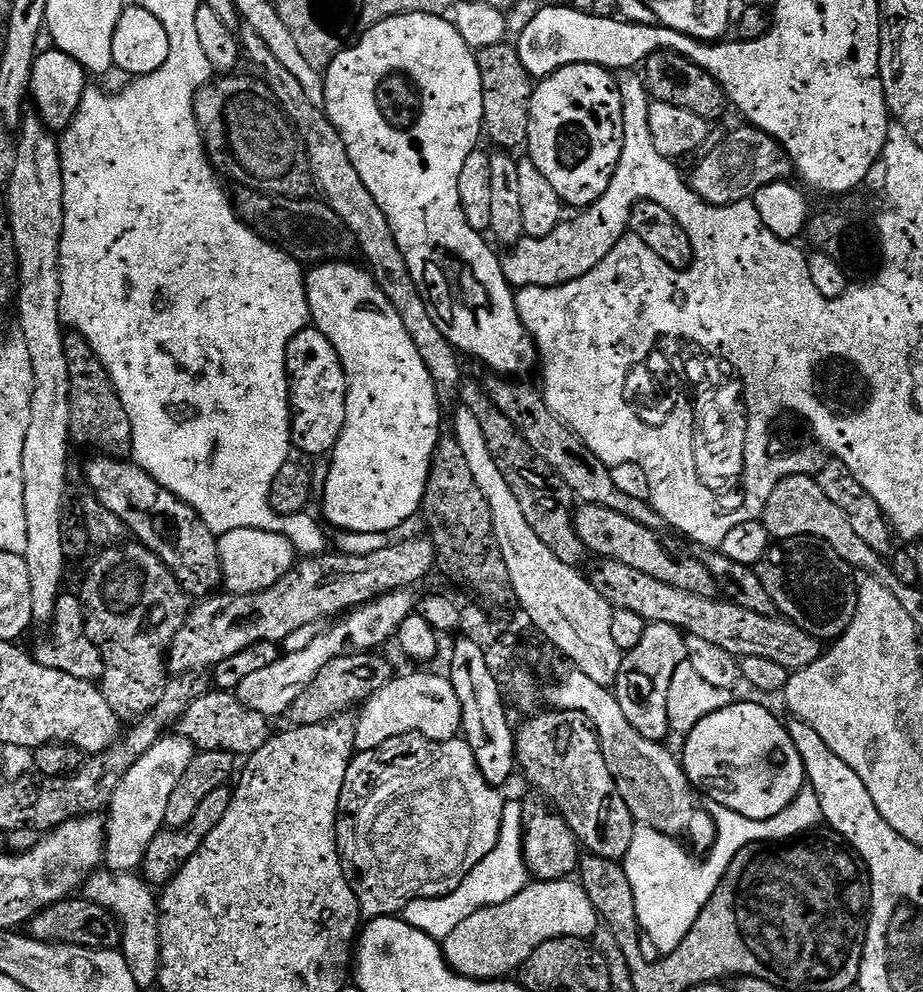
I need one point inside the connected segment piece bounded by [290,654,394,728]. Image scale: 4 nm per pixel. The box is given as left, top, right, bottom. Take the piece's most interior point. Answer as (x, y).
(351, 679)

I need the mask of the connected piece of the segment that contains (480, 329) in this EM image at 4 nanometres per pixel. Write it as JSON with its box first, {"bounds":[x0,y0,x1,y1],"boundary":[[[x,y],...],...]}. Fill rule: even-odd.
{"bounds":[323,14,538,378],"boundary":[[[402,14],[394,18],[386,18],[382,22],[378,22],[367,34],[361,36],[351,46],[339,52],[334,58],[334,62],[323,73],[324,78],[324,102],[323,109],[328,113],[328,120],[338,130],[338,134],[342,138],[342,142],[346,146],[346,150],[350,154],[350,162],[354,162],[354,170],[358,170],[358,178],[362,178],[362,182],[366,182],[366,190],[370,190],[370,194],[374,194],[374,202],[378,202],[378,206],[382,206],[382,214],[386,214],[386,222],[390,222],[390,230],[394,230],[394,242],[398,242],[398,250],[402,250],[402,258],[406,258],[406,266],[410,266],[410,274],[414,274],[414,282],[418,286],[418,290],[422,294],[422,298],[426,302],[426,306],[430,310],[430,314],[436,319],[438,330],[442,330],[442,334],[452,343],[452,347],[457,353],[463,354],[465,357],[473,356],[476,360],[481,360],[486,367],[489,368],[489,373],[499,374],[504,378],[520,378],[523,372],[528,372],[532,367],[537,367],[538,357],[536,354],[536,346],[523,326],[523,322],[519,320],[518,310],[515,306],[516,292],[514,291],[508,279],[504,277],[504,266],[499,255],[488,249],[489,241],[485,239],[481,233],[474,230],[474,226],[470,226],[470,222],[466,222],[466,214],[462,214],[462,206],[458,198],[458,178],[462,178],[462,166],[466,162],[466,158],[470,158],[472,152],[477,151],[479,140],[482,140],[482,129],[484,126],[484,111],[482,110],[482,74],[478,70],[478,62],[476,61],[476,52],[462,40],[462,35],[459,34],[453,21],[442,16],[431,16],[430,14]]]}

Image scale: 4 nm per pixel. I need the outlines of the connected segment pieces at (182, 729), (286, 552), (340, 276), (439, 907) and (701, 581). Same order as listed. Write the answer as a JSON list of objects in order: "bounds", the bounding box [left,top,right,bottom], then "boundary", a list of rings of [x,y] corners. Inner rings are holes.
[{"bounds":[178,690,274,758],"boundary":[[[210,690],[202,698],[182,714],[178,725],[179,735],[185,736],[187,740],[202,752],[229,752],[237,758],[247,758],[258,750],[274,735],[269,717],[250,710],[230,692]]]},{"bounds":[216,530,298,596],"boundary":[[[230,530],[216,541],[224,575],[223,587],[234,596],[258,594],[291,572],[298,563],[298,553],[282,534],[266,530]]]},{"bounds":[306,262,442,534],"boundary":[[[325,262],[315,265],[306,276],[311,323],[319,332],[326,334],[334,346],[348,383],[346,422],[330,453],[329,477],[322,495],[324,516],[341,533],[392,534],[395,528],[402,527],[424,507],[434,450],[442,438],[442,409],[430,370],[426,370],[426,362],[422,362],[418,346],[410,342],[410,334],[406,334],[406,326],[402,318],[398,318],[398,310],[390,306],[390,298],[382,294],[367,267],[352,263]]]},{"bounds":[402,799,530,942],"boundary":[[[509,799],[502,810],[502,830],[498,834],[498,842],[474,870],[454,890],[445,896],[429,900],[415,900],[404,907],[402,918],[410,926],[422,930],[430,938],[443,942],[461,922],[466,922],[470,914],[478,914],[478,910],[498,906],[510,902],[518,893],[527,888],[530,873],[524,864],[524,827],[522,826],[522,803],[519,799]]]},{"bounds":[573,503,718,597],"boundary":[[[581,503],[573,513],[575,532],[582,539],[585,549],[595,557],[620,562],[624,566],[655,578],[658,582],[667,582],[678,586],[678,590],[690,590],[690,594],[715,597],[718,589],[710,570],[706,570],[699,555],[691,556],[684,548],[667,548],[664,536],[632,518],[617,511],[608,510],[597,504]]]}]

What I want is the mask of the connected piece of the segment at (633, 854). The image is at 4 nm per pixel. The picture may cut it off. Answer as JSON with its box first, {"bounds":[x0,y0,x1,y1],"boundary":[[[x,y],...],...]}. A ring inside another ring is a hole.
{"bounds":[622,786,822,954],"boundary":[[[811,786],[801,788],[794,802],[786,806],[783,816],[775,816],[769,820],[742,818],[742,814],[734,814],[721,804],[712,804],[710,811],[712,820],[716,823],[716,841],[703,859],[693,855],[679,839],[662,834],[658,830],[643,826],[632,829],[630,850],[624,855],[622,863],[626,878],[630,878],[634,920],[639,931],[648,936],[654,946],[658,946],[661,954],[673,952],[678,950],[678,946],[682,946],[682,938],[686,938],[694,922],[698,922],[702,906],[710,902],[730,862],[734,862],[734,858],[745,846],[753,842],[787,840],[793,836],[802,836],[813,831],[822,820],[818,794],[814,794]]]}

